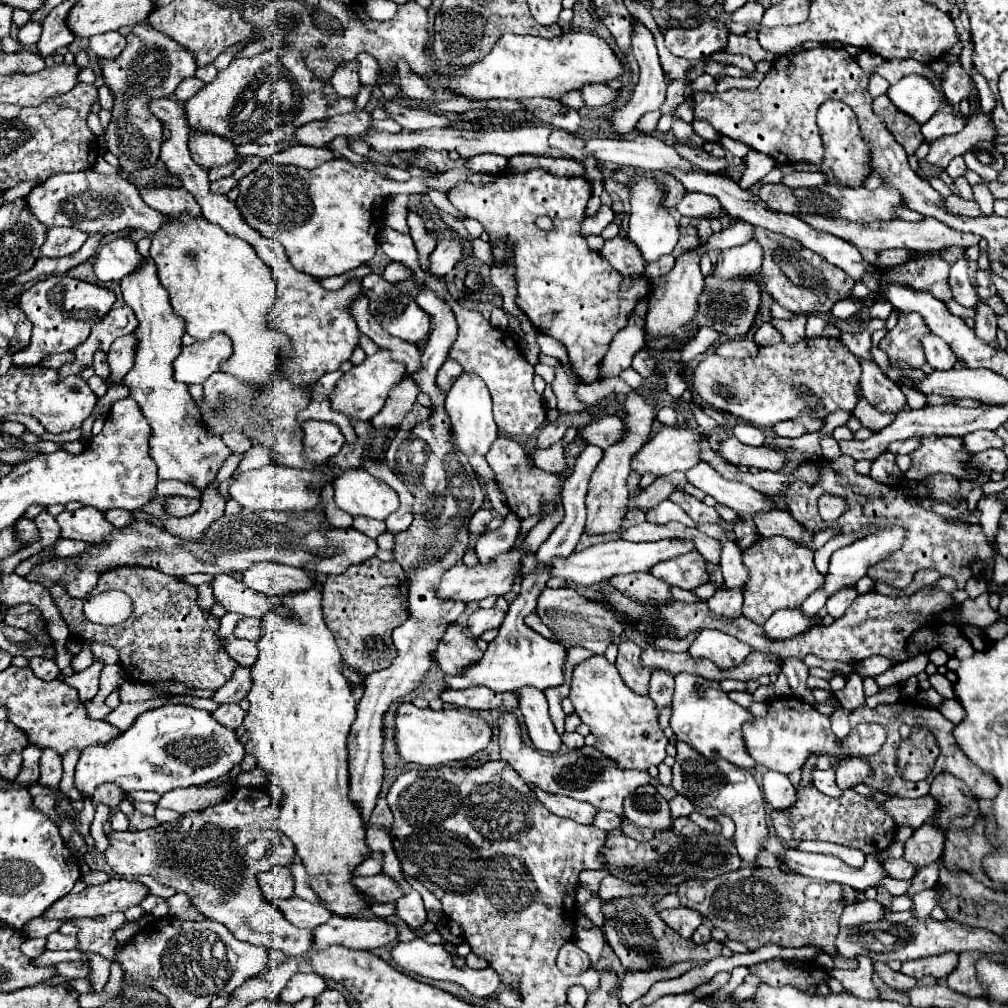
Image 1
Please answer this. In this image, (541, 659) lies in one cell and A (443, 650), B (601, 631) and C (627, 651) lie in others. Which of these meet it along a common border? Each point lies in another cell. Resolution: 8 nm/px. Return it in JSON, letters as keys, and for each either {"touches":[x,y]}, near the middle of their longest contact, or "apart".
{"A":{"touches":[466,668]},"B":{"touches":[538,598]},"C":"apart"}

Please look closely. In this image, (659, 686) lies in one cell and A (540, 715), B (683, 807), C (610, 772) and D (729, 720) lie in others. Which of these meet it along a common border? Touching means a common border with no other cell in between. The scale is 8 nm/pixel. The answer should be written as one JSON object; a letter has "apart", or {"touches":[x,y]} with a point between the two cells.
{"A":"apart","B":"apart","C":"apart","D":{"touches":[674,689]}}

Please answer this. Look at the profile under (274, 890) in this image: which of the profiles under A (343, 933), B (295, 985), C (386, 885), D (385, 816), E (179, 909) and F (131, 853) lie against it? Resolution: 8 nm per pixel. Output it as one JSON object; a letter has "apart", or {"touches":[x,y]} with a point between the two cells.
{"A":"apart","B":"apart","C":"apart","D":"apart","E":"apart","F":{"touches":[268,870]}}

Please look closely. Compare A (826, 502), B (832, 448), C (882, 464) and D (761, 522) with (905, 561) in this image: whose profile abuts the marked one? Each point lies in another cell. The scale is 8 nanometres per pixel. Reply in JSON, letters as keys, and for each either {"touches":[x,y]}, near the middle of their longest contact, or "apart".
{"A":{"touches":[818,508]},"B":{"touches":[834,457]},"C":{"touches":[883,483]},"D":{"touches":[799,522]}}

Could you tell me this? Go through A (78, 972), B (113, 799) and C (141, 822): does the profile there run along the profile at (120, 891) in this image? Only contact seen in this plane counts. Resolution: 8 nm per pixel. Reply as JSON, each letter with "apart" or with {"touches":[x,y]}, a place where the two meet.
{"A":"apart","B":"apart","C":"apart"}

